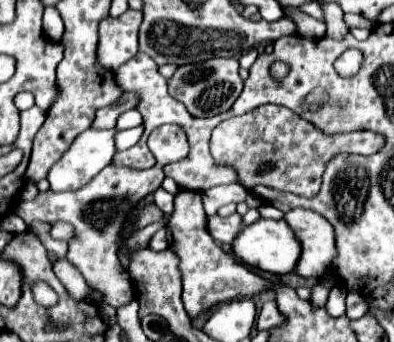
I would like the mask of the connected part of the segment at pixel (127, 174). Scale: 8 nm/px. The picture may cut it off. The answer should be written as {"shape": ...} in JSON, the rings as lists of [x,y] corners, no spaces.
{"shape":[[[106,166],[90,184],[86,184],[80,190],[74,192],[62,192],[54,194],[52,190],[40,194],[32,202],[20,202],[16,206],[16,214],[26,222],[32,224],[34,220],[42,222],[56,222],[64,220],[74,226],[76,236],[70,240],[68,260],[84,274],[88,284],[102,292],[102,300],[114,308],[128,304],[132,298],[132,286],[130,280],[118,260],[118,246],[120,246],[120,232],[124,228],[124,222],[130,218],[136,204],[152,194],[156,188],[160,188],[164,180],[162,166],[154,166],[150,170],[134,170],[128,166]]]}

